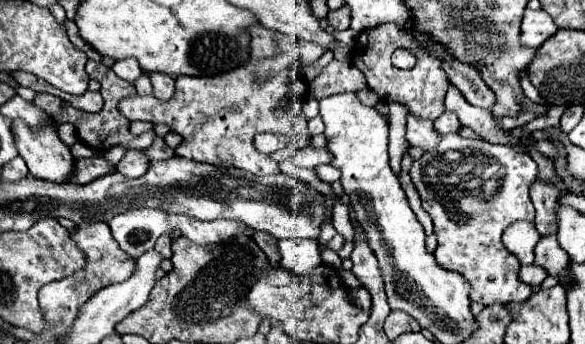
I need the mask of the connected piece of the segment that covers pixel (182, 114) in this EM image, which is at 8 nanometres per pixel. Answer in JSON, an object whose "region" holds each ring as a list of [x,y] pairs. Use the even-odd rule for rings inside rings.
{"region":[[[260,23],[252,25],[248,31],[252,35],[252,53],[248,65],[236,67],[216,77],[182,75],[176,79],[176,91],[172,99],[160,101],[154,95],[136,93],[120,101],[118,105],[120,113],[130,121],[166,123],[174,133],[182,135],[184,139],[180,147],[174,149],[176,155],[180,157],[198,163],[236,167],[240,171],[250,171],[258,177],[284,173],[296,176],[313,186],[315,189],[312,189],[312,193],[316,195],[318,192],[335,195],[331,185],[320,181],[314,169],[300,167],[294,161],[296,151],[311,147],[309,143],[312,138],[308,132],[307,119],[302,119],[303,101],[292,101],[288,97],[288,85],[292,81],[292,75],[298,71],[298,53],[296,53],[298,37],[270,31]],[[264,131],[288,135],[286,147],[271,154],[256,151],[254,135]]]}

